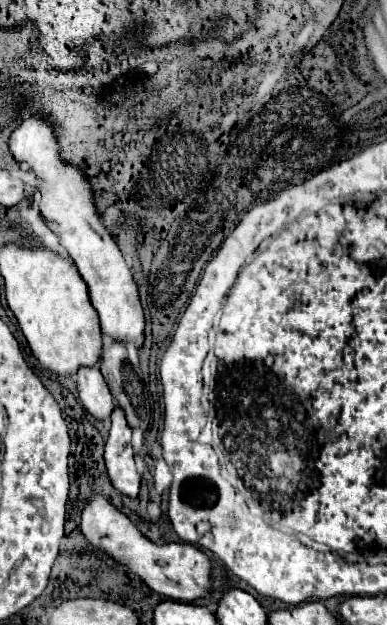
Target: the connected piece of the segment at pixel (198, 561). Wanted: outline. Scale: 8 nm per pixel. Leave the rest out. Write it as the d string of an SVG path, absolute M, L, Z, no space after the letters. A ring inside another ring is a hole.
M94 491L86 499L80 529L90 545L102 549L118 565L126 567L160 595L192 603L210 591L210 559L198 547L190 543L152 543L134 527L134 523L124 513L112 507L100 491Z

